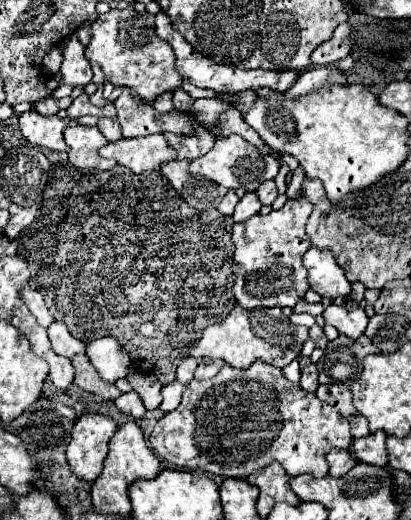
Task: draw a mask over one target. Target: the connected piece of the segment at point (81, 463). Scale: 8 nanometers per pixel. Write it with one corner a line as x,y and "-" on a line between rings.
86,413
74,423
66,457
76,477
90,483
98,479
108,455
108,443
116,429
116,421
98,413

